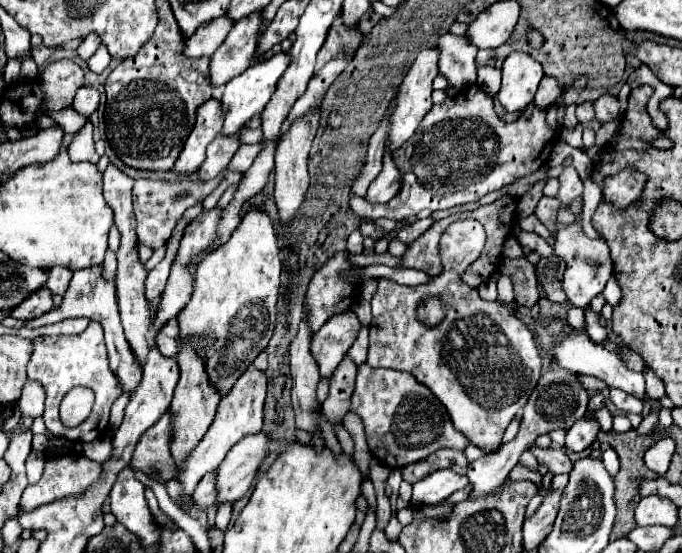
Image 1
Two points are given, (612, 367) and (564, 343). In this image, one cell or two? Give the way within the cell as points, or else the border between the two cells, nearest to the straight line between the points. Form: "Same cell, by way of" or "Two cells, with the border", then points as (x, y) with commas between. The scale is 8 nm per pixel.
Same cell, by way of (588, 358)

